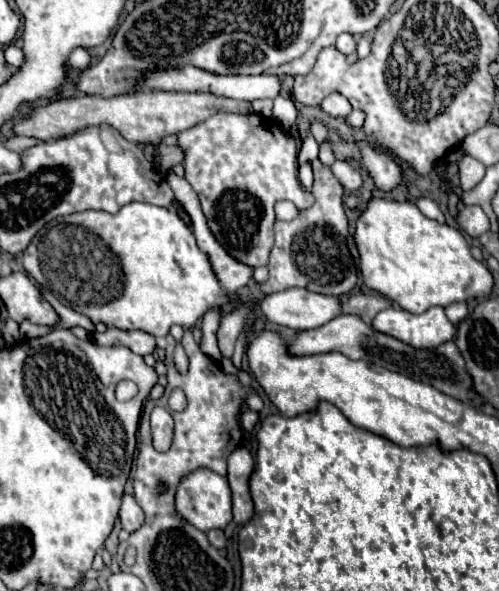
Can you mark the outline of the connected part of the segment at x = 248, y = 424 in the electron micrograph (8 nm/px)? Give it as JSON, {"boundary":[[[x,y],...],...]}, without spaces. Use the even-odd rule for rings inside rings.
{"boundary":[[[246,410],[240,414],[240,422],[245,431],[252,431],[259,421],[260,416],[258,412]]]}

